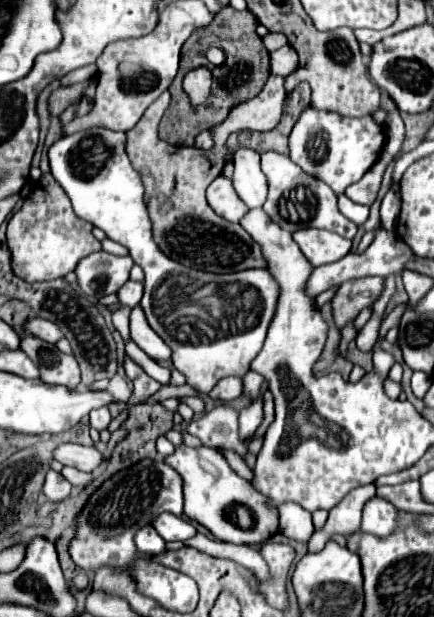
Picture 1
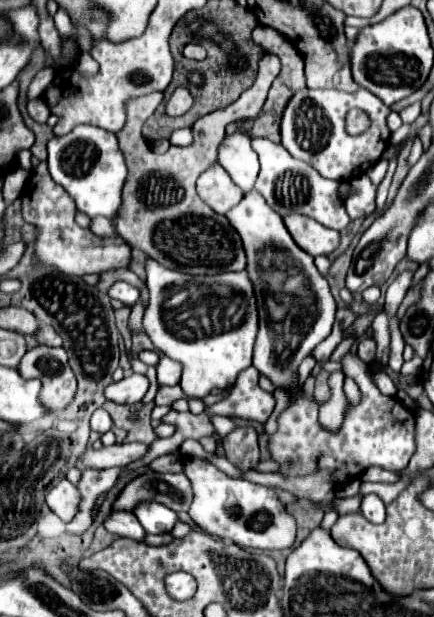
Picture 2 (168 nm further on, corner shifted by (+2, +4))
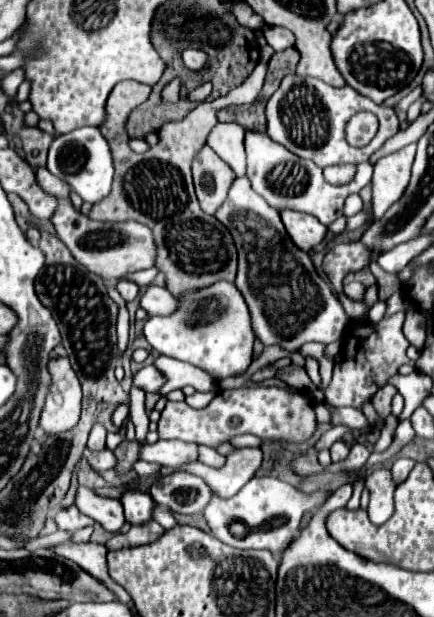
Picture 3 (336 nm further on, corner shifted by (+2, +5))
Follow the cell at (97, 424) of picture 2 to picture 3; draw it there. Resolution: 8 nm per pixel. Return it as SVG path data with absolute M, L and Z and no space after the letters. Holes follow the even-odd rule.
M96 422L92 432L90 432L90 438L88 438L88 448L90 450L100 450L104 446L106 446L106 428L100 422Z

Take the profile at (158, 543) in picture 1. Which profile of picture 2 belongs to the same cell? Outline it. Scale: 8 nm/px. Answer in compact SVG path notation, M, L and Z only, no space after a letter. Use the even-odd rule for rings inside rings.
M110 511L104 517L104 527L112 535L128 537L134 541L142 541L142 537L146 535L142 525L136 521L136 517L130 511Z

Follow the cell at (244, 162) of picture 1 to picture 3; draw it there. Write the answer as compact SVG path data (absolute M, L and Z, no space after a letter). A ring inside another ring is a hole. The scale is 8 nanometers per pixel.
M216 124L208 136L208 146L234 170L236 176L246 176L244 128L240 124Z

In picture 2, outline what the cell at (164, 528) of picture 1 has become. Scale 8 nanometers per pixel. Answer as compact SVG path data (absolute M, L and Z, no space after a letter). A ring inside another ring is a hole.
M142 501L132 511L146 533L168 533L178 521L176 513L156 501Z

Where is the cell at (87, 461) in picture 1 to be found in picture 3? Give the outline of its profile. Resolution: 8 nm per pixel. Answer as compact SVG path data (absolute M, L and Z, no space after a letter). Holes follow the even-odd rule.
M158 440L156 444L144 444L138 452L140 460L154 462L160 466L182 466L196 460L196 444L182 440Z

